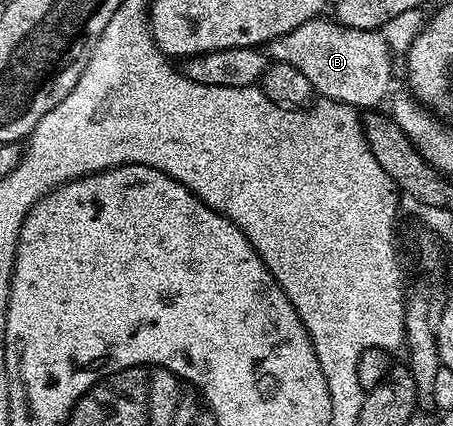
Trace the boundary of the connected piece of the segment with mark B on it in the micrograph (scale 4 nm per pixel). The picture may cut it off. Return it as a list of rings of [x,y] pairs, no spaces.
[[[318,16],[266,42],[263,50],[272,61],[299,68],[321,98],[330,98],[354,108],[377,108],[385,97],[385,101],[390,97],[395,54],[376,30],[351,30],[340,26],[336,20]]]

